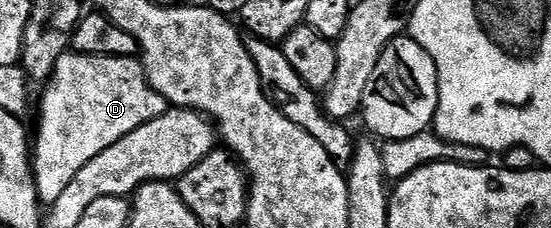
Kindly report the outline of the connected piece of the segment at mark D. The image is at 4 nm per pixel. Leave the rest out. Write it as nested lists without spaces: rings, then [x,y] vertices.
[[[63,55],[55,66],[55,74],[47,80],[43,91],[43,104],[39,107],[39,136],[33,139],[35,187],[39,190],[40,204],[50,205],[61,197],[65,185],[77,177],[77,173],[101,149],[109,149],[121,137],[133,133],[141,125],[161,117],[169,109],[168,101],[149,85],[143,64],[138,58],[122,59],[116,55]]]

